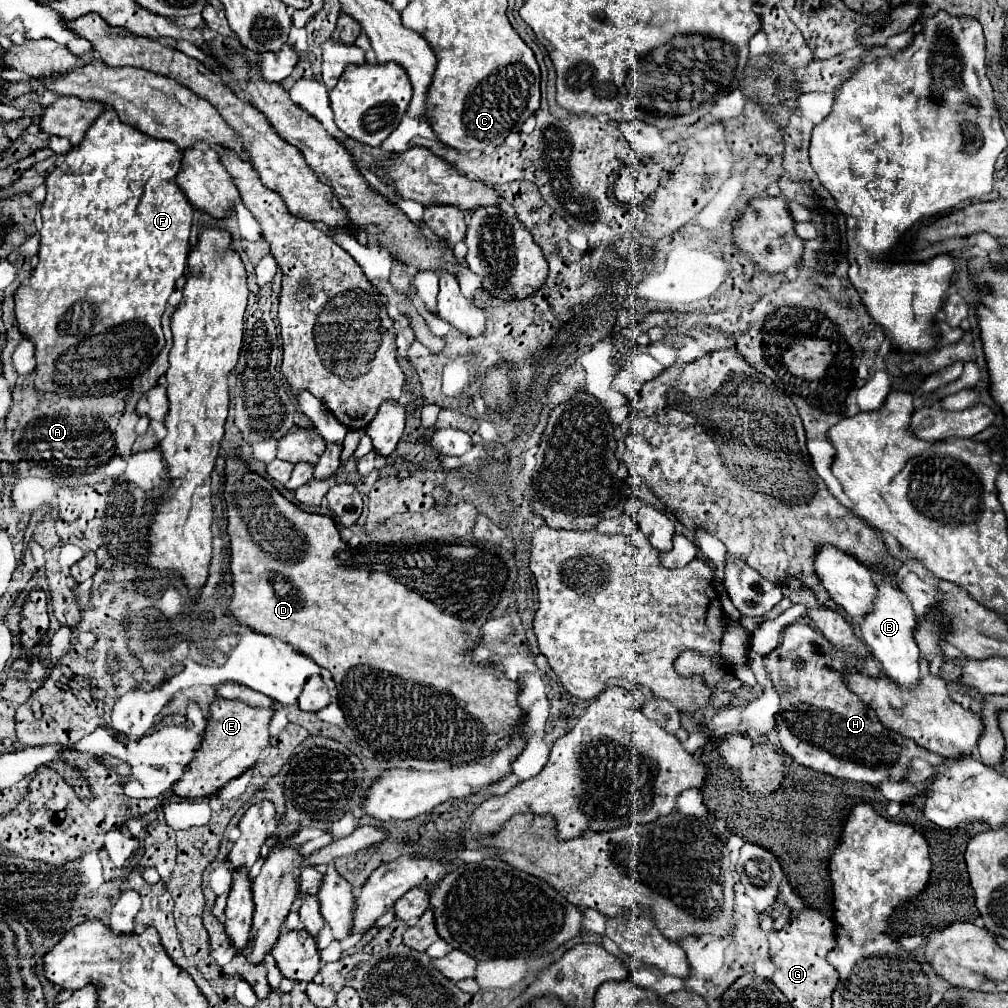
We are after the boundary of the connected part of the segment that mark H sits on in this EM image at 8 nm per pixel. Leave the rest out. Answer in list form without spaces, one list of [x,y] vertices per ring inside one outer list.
[[[793,622],[783,630],[783,642],[765,656],[765,670],[775,680],[777,692],[783,692],[783,710],[777,714],[777,738],[783,750],[801,766],[825,772],[829,776],[853,782],[879,784],[885,778],[903,780],[907,774],[907,748],[903,746],[905,738],[893,730],[887,730],[877,714],[863,704],[843,682],[843,656],[833,652],[831,644],[815,628]]]

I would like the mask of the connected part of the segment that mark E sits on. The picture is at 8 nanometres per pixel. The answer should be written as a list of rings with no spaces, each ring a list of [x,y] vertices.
[[[215,698],[215,702],[209,706],[207,736],[203,736],[203,744],[199,744],[199,752],[195,752],[191,768],[187,768],[187,772],[183,772],[183,776],[173,784],[173,794],[179,798],[211,796],[223,784],[249,770],[257,762],[261,750],[269,746],[269,722],[275,712],[277,706],[253,708],[243,700]]]

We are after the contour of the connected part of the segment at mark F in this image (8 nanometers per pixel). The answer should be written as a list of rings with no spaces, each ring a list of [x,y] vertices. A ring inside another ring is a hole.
[[[107,108],[85,132],[85,138],[79,146],[73,146],[63,162],[45,178],[47,186],[47,198],[41,208],[43,226],[41,226],[41,248],[39,248],[39,264],[33,270],[31,282],[27,286],[21,286],[15,294],[15,314],[19,322],[21,334],[27,334],[35,344],[35,386],[41,392],[59,392],[65,396],[101,396],[101,394],[113,394],[121,388],[127,388],[141,372],[145,372],[155,356],[165,346],[163,330],[161,330],[161,314],[165,310],[169,294],[175,290],[177,278],[183,276],[187,254],[189,254],[189,230],[193,224],[193,206],[185,198],[185,194],[179,190],[175,178],[181,170],[181,158],[183,150],[179,150],[169,140],[157,140],[143,132],[139,132],[133,126],[123,124],[117,118],[117,112],[113,108]]]

